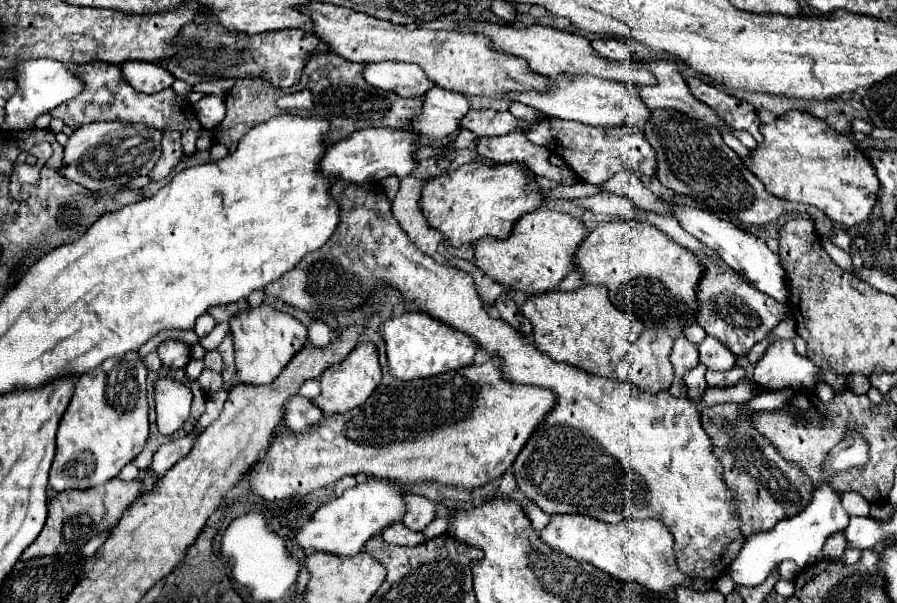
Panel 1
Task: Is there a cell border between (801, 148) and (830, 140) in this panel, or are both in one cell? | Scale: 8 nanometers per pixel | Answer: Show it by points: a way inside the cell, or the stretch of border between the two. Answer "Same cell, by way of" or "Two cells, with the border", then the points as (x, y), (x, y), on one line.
Same cell, by way of (816, 143)

